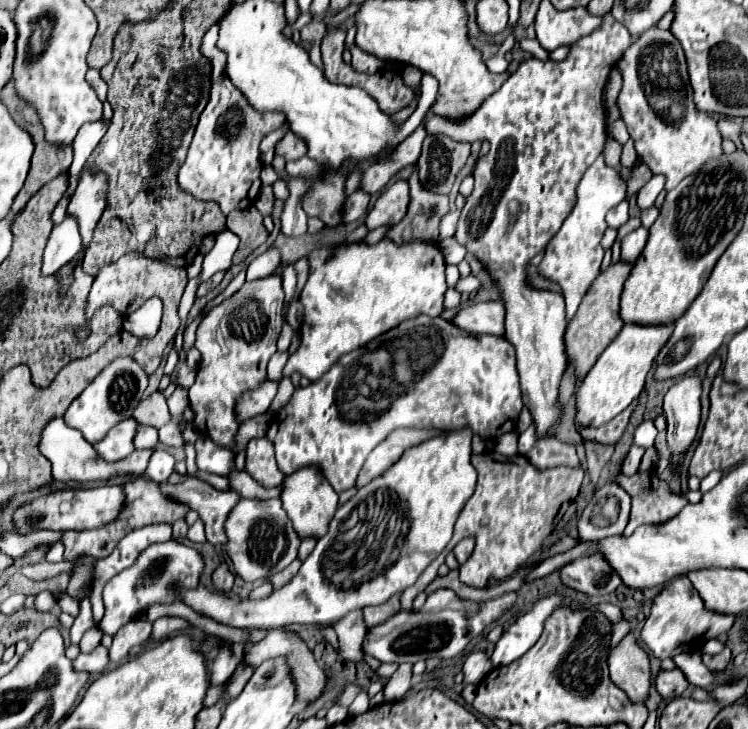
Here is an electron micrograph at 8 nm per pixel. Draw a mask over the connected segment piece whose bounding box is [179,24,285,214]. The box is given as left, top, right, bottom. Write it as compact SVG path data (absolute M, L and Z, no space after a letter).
M211 26L201 42L201 54L211 62L211 98L201 112L187 160L179 170L179 188L199 200L215 200L223 214L229 214L255 204L261 188L259 174L263 170L259 144L263 136L285 124L285 116L279 112L261 114L247 104L247 98L225 74L225 52L215 46L217 32L219 26Z

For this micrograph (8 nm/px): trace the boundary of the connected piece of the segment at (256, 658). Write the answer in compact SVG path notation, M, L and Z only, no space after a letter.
M285 628L267 630L267 636L260 642L250 646L245 653L245 660L251 666L259 666L265 660L271 660L271 658L285 658L287 660L291 676L295 680L295 688L297 688L297 698L299 700L313 702L315 698L321 696L321 692L325 688L325 674L319 668L319 664L315 662L315 658L311 654L311 650L307 648L305 640L297 632L291 632L291 630L285 630Z

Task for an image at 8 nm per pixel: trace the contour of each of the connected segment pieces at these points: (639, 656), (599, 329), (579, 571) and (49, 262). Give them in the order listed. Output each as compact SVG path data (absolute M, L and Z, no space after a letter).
M627 634L617 648L609 652L611 680L625 690L629 700L645 702L653 686L649 654L635 642L633 634Z
M617 262L609 266L605 272L597 276L597 280L591 284L589 292L585 294L585 300L579 304L579 310L575 312L573 320L567 324L565 330L565 352L569 356L569 364L575 368L575 380L579 382L595 364L597 356L607 348L607 344L621 332L623 320L619 318L619 296L623 290L623 282L629 276L631 266Z
M587 556L573 560L571 564L563 566L559 570L561 582L573 590L585 592L589 596L607 596L617 590L621 584L621 578L601 556Z
M67 216L59 226L53 228L49 236L49 242L43 254L41 276L51 276L57 268L67 264L79 250L81 250L81 236L79 236L77 224L71 216Z

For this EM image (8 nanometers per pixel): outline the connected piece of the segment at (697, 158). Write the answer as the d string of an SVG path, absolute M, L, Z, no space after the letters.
M651 28L643 32L637 38L637 42L627 48L627 52L623 54L617 66L621 68L621 74L623 74L623 88L617 100L621 118L625 120L627 130L631 138L635 140L635 150L639 158L649 164L653 174L663 174L667 178L665 190L673 190L683 178L703 168L703 164L707 164L711 158L717 158L723 154L723 136L717 128L717 118L695 108L693 88L687 76L685 54L679 40L669 30Z

